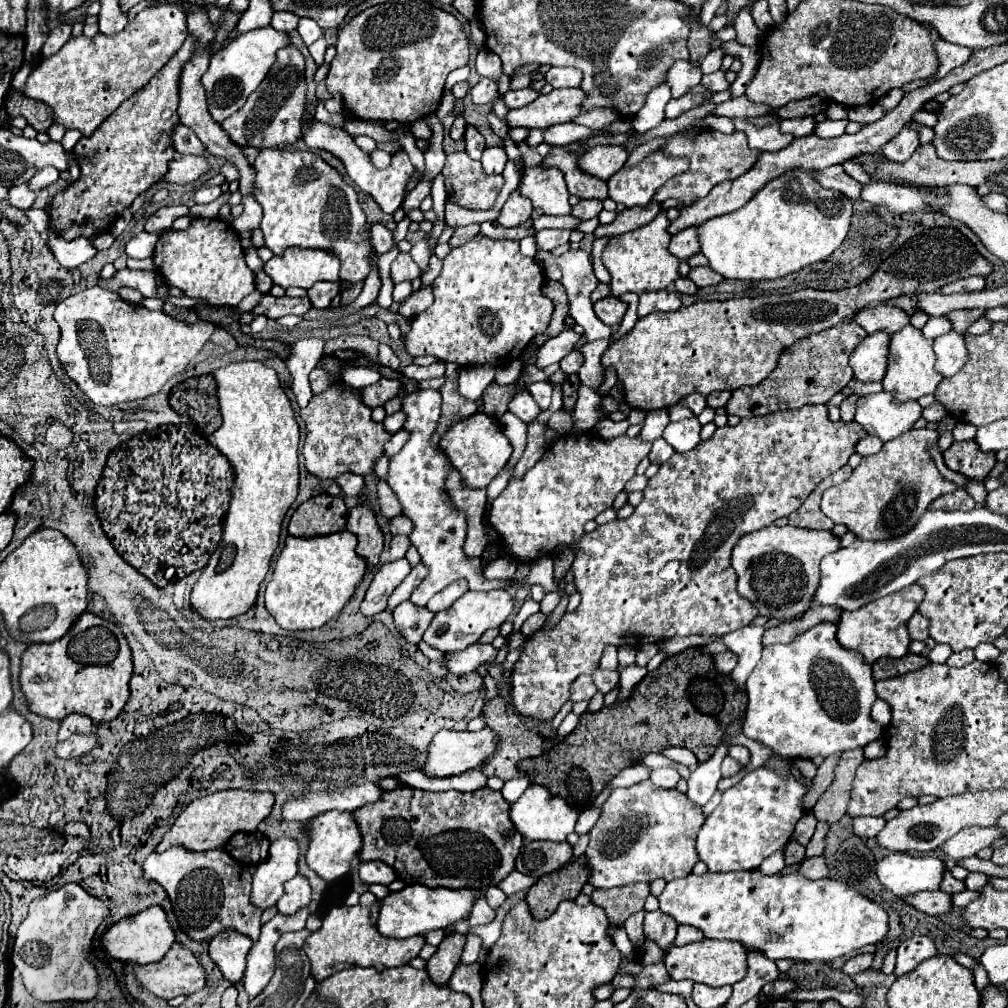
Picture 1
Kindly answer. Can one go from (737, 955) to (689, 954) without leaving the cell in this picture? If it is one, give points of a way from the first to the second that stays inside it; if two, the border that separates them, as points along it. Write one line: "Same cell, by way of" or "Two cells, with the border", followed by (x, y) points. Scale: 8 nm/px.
Same cell, by way of (703, 950)

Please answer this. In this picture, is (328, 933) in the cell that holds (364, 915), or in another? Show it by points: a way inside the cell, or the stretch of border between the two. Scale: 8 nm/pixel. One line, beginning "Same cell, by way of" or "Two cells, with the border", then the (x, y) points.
Same cell, by way of (336, 931)

